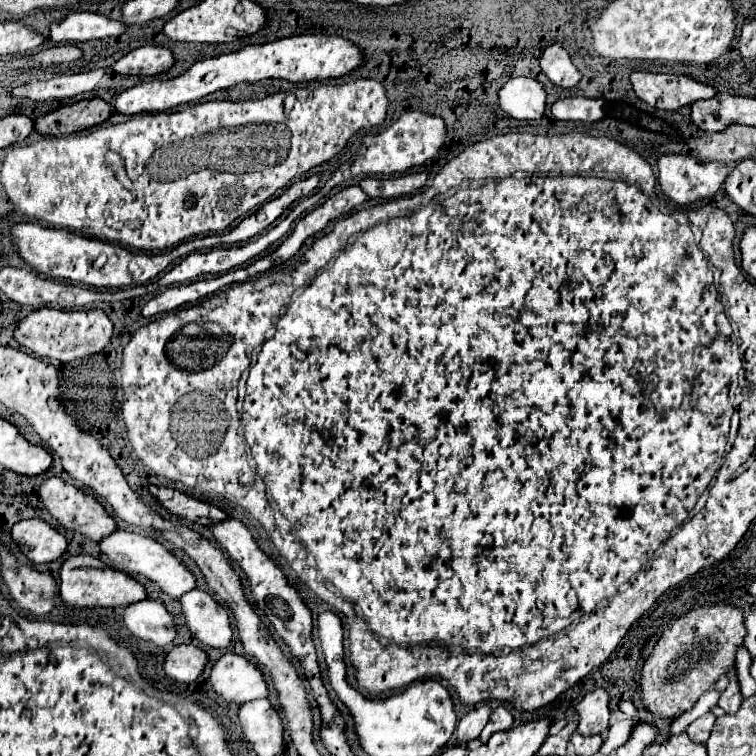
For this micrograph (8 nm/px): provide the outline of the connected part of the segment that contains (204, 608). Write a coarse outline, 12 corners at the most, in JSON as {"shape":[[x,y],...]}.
{"shape":[[193,589],[181,597],[193,635],[225,649],[233,627],[225,607]]}

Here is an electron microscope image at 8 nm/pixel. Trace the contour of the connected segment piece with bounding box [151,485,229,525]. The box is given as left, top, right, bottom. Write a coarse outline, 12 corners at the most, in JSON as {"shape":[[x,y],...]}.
{"shape":[[151,487],[157,501],[191,523],[229,519],[217,505],[177,489]]}

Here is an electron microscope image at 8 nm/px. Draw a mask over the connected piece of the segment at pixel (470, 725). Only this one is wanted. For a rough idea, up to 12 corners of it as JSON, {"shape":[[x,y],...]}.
{"shape":[[491,707],[469,711],[457,725],[457,741],[477,739],[489,721]]}

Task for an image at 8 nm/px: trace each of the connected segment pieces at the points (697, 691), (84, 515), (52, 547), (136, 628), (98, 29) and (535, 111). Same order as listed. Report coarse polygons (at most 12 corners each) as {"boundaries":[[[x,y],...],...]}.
{"boundaries":[[[731,603],[675,619],[639,673],[655,717],[693,709],[721,675],[737,713],[735,655],[747,629]],[[49,477],[39,491],[65,529],[101,541],[119,527],[75,485]],[[43,519],[13,525],[27,559],[49,563],[67,551],[67,535]],[[159,601],[133,603],[121,617],[143,641],[177,639],[173,615]],[[99,13],[51,25],[53,43],[119,37],[127,25]],[[515,77],[501,87],[499,105],[513,119],[545,115],[539,81]]]}

